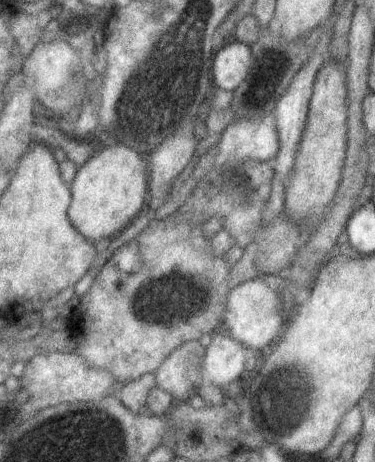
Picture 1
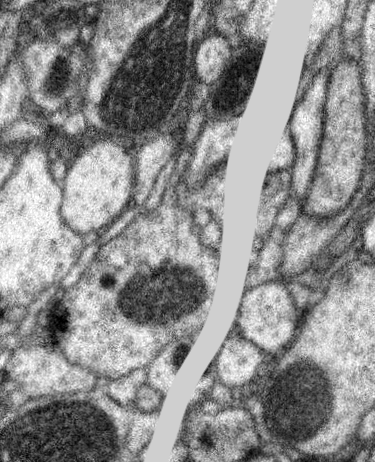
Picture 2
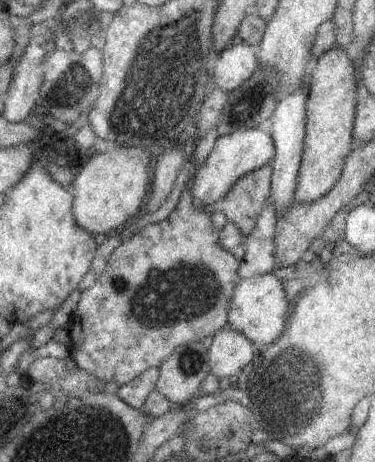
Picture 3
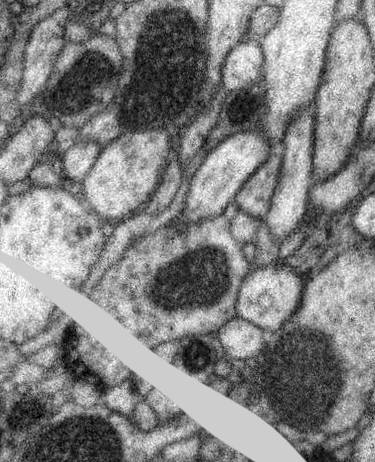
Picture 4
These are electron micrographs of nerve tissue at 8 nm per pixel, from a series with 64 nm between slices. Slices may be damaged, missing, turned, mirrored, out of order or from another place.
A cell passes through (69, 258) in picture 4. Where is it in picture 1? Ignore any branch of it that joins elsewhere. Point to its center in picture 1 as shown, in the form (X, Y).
(31, 253)

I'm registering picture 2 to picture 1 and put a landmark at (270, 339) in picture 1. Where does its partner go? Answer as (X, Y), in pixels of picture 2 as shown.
(282, 344)

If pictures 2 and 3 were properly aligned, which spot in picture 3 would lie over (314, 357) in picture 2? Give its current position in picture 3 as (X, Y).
(301, 352)

